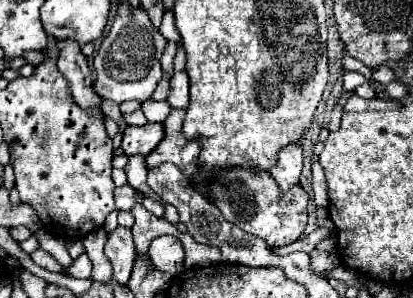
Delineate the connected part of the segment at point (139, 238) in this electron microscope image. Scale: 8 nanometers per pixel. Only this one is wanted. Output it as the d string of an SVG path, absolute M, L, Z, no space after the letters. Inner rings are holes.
M136 190L136 202L130 208L132 216L136 218L134 226L132 226L132 234L134 234L134 244L136 250L144 256L148 256L148 246L156 236L164 236L164 234L172 234L178 236L180 232L176 230L176 226L172 222L164 222L162 218L156 218L154 214L150 214L144 206L142 206L142 198L144 194L140 190Z

